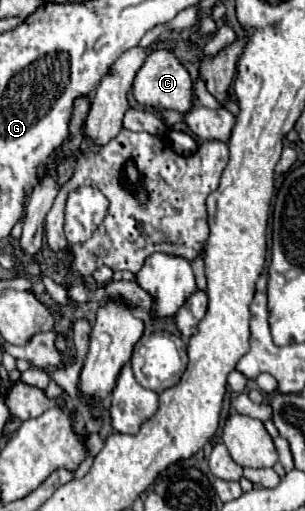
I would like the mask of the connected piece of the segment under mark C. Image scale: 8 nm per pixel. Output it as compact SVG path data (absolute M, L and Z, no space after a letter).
M168 50L150 52L144 66L136 74L132 94L134 94L136 102L140 102L146 108L154 108L156 112L160 112L160 110L176 110L180 114L188 114L198 102L198 98L194 94L194 80L190 78L190 72Z

